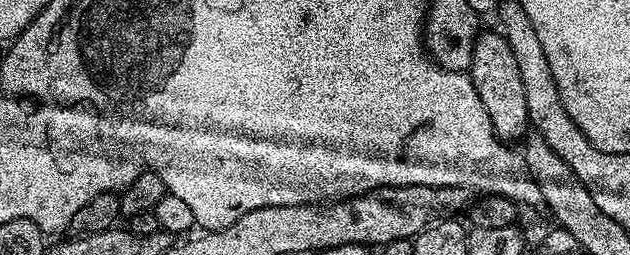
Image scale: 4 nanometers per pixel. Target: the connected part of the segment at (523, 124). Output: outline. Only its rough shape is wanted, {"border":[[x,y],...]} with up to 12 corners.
{"border":[[478,32],[467,72],[496,135],[531,129],[504,33]]}

